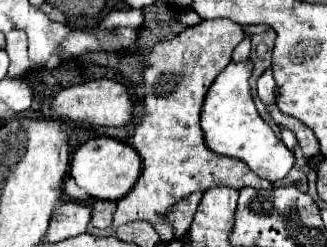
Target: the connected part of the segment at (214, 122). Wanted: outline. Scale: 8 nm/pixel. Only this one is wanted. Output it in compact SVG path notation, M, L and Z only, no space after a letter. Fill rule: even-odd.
M243 60L243 62L229 62L227 68L215 78L211 84L203 112L201 112L201 128L207 140L207 146L221 154L221 156L231 156L243 160L255 174L259 174L265 180L277 182L287 176L287 172L293 168L295 156L293 152L273 134L271 126L259 116L251 88L249 88L249 78L253 72L253 62Z

